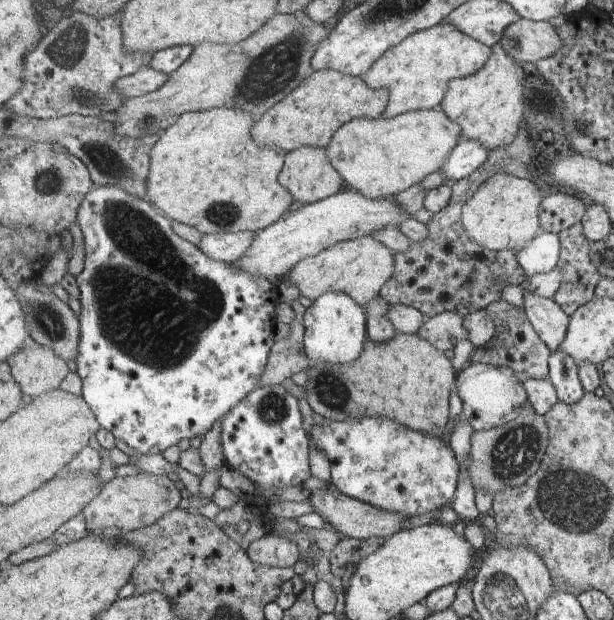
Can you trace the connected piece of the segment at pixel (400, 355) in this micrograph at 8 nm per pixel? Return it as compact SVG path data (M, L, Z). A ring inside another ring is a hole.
M397 332L395 338L378 343L368 340L359 359L349 364L312 361L305 388L312 410L329 421L366 416L387 417L422 433L445 436L449 398L458 372L443 351L418 333Z

